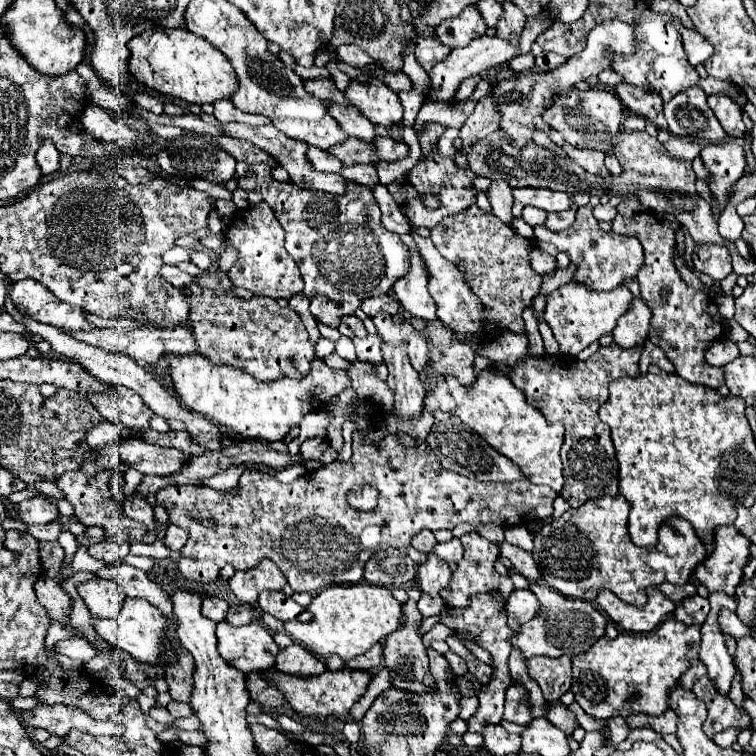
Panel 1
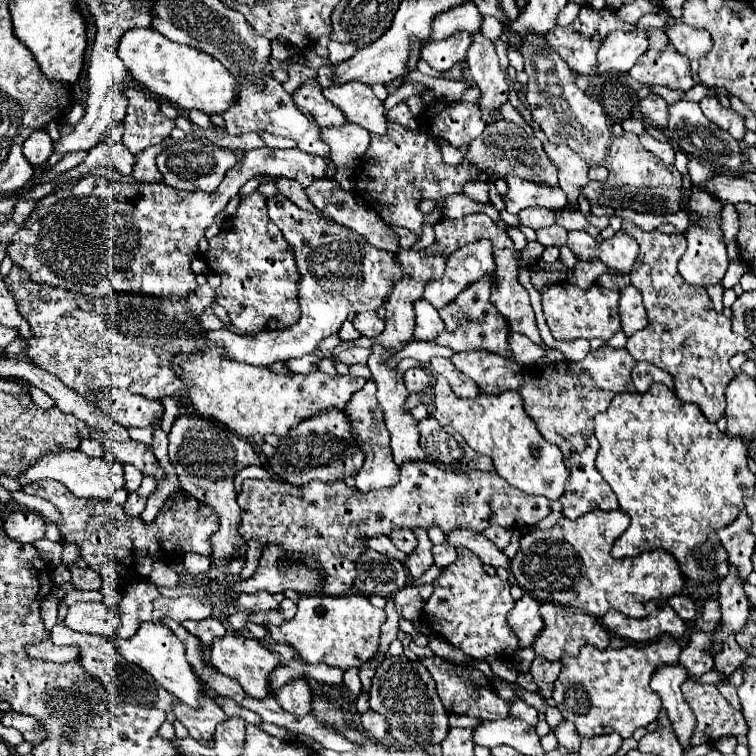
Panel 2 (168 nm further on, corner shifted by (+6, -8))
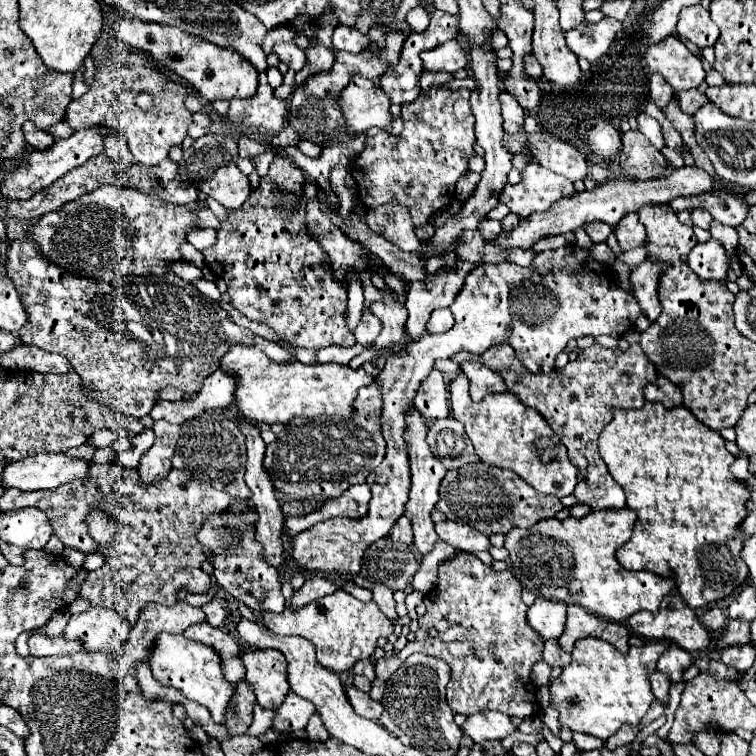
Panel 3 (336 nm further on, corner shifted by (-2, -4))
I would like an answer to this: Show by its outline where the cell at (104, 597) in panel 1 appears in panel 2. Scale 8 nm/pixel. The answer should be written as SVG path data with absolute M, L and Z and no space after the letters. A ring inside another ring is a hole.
M75 603L69 607L65 625L77 633L99 635L111 639L119 627L119 613L99 603Z

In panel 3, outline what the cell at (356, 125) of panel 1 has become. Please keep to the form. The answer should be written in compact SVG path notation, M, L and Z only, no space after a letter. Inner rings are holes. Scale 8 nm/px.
M315 41L315 47L307 49L307 65L295 75L295 85L297 87L303 87L305 81L311 77L311 75L317 75L319 71L327 71L331 69L333 65L333 59L335 59L335 53L327 47L323 47L319 41Z

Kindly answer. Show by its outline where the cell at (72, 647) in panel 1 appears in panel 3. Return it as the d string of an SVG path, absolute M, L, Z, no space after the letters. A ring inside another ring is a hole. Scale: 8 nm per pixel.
M31 635L29 637L29 651L35 657L47 657L47 655L71 655L77 651L83 651L81 641L59 637L47 637L47 635Z

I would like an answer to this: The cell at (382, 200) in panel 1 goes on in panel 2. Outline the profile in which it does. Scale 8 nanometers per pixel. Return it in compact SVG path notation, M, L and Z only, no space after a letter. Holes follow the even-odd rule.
M391 227L391 229L399 235L401 247L413 247L413 245L417 245L419 239L421 239L417 233L411 233L409 229L403 229L403 227Z

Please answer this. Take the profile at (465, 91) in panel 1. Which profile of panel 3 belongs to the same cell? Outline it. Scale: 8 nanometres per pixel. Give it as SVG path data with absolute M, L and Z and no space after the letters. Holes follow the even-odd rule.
M507 91L499 93L499 101L501 101L501 113L503 113L503 127L509 133L515 133L517 127L523 125L523 117L525 111L523 107L517 103L517 99L513 95L509 95Z

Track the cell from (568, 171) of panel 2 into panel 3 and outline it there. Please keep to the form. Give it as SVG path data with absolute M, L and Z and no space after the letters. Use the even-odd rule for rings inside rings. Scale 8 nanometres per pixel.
M545 131L531 133L527 145L537 163L553 173L559 173L571 181L583 181L589 173L587 157L577 147L567 141L555 139Z

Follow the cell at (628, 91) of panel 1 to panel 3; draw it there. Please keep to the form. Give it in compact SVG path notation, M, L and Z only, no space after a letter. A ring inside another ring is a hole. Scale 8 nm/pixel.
M689 89L689 91L679 91L679 93L675 93L675 101L677 101L679 109L681 109L683 113L689 113L689 115L695 113L695 109L699 109L699 105L709 103L707 97L705 97L705 93L701 93L701 91L697 91L697 89Z

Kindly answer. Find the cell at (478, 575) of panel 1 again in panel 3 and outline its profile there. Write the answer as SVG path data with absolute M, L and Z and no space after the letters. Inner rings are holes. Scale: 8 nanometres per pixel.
M459 553L451 561L439 565L439 583L425 597L427 613L419 617L419 635L417 641L408 642L405 649L389 658L382 657L375 662L375 673L381 679L389 679L393 671L401 665L401 661L413 653L429 653L433 657L443 659L451 667L451 681L447 685L447 703L453 713L475 715L483 709L495 709L509 717L529 717L537 711L539 703L535 699L535 687L529 679L531 665L541 661L543 641L541 637L527 625L525 613L527 605L521 601L521 585L509 571L495 571L485 565L473 553ZM425 629L435 629L437 637L425 637Z

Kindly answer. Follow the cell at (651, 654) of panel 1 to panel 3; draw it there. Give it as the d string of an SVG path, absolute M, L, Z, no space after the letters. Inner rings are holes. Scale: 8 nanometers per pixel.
M597 637L577 641L571 663L549 687L551 707L559 711L559 723L571 731L587 733L603 741L617 733L625 723L639 725L641 717L655 701L649 675L655 673L657 651L661 651L659 645L645 645L629 647L629 651L621 655L611 643Z

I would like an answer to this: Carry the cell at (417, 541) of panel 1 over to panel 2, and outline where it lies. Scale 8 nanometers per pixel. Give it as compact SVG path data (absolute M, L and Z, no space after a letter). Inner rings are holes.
M397 529L395 533L391 533L389 537L393 541L393 545L403 551L405 555L411 555L415 551L415 535L409 529Z

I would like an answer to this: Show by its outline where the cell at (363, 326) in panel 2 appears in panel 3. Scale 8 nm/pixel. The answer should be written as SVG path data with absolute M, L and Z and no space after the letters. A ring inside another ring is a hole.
M363 311L363 317L361 317L361 321L359 321L357 329L355 329L357 343L363 343L363 345L373 343L377 339L377 335L379 335L379 329L381 329L379 319L371 311Z

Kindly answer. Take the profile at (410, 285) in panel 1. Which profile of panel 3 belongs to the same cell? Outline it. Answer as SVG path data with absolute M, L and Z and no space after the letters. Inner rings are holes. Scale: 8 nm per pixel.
M435 309L427 321L427 333L441 333L451 329L453 325L453 315L449 309Z

